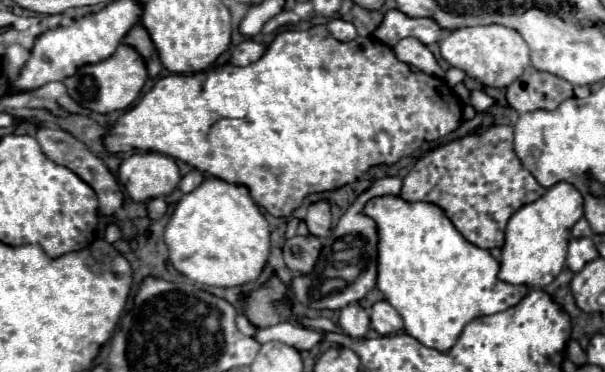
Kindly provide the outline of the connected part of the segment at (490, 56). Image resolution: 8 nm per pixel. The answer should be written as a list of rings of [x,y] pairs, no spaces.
[[[474,26],[474,28],[458,28],[450,34],[444,34],[440,40],[442,58],[454,66],[464,70],[470,78],[478,80],[482,86],[506,88],[510,86],[530,64],[530,50],[524,38],[516,34],[516,30],[506,26]]]

